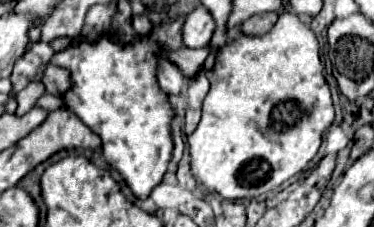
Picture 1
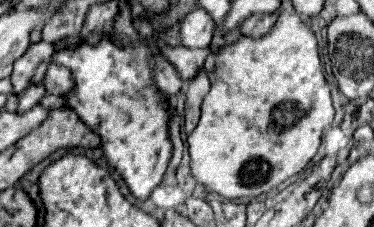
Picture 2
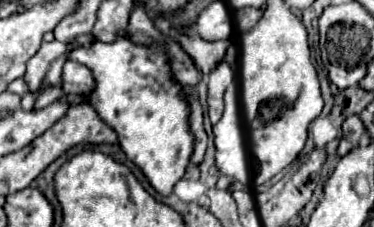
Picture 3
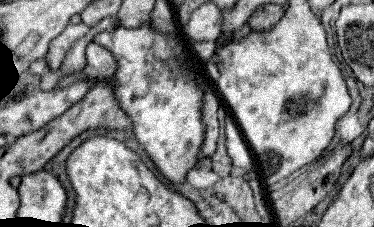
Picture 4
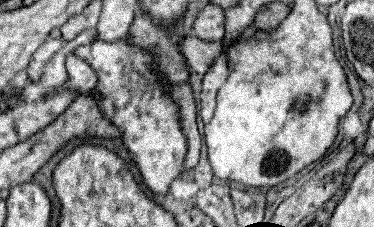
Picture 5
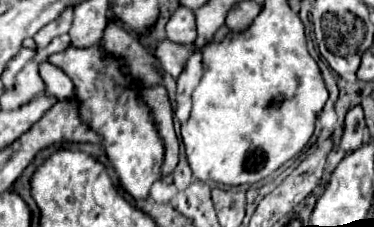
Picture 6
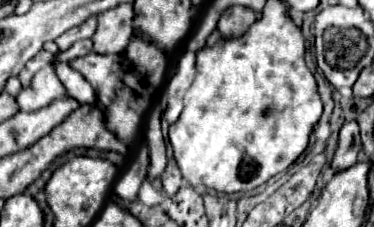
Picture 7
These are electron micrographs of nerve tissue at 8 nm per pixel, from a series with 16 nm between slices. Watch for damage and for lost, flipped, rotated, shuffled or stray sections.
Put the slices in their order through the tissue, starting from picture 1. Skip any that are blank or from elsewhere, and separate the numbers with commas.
1, 2, 3, 4, 5, 6, 7

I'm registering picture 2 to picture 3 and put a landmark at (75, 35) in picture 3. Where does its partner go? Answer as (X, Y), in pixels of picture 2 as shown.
(63, 37)

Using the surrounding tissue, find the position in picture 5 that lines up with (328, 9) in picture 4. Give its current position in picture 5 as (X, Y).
(334, 5)

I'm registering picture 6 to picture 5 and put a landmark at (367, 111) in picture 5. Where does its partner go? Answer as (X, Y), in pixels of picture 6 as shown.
(343, 104)

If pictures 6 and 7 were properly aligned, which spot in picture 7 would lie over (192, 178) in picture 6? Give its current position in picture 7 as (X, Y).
(183, 183)

